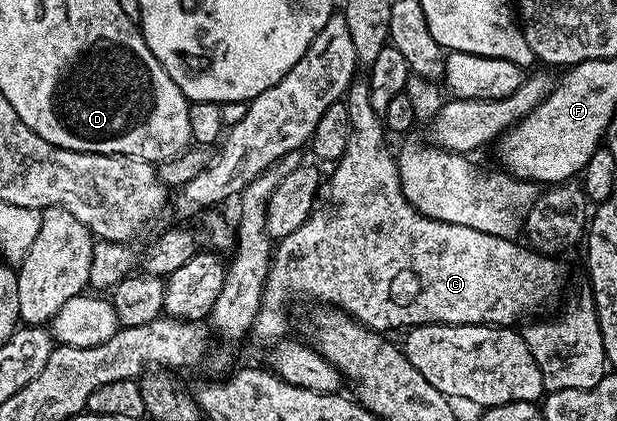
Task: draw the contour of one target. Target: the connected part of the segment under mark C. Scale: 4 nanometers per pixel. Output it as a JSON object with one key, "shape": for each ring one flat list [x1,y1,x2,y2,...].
{"shape":[[365,77,354,78,352,85,347,92,347,106,351,119,351,137,347,137,347,149,341,155,337,167,333,171,333,176,328,176,327,182,319,192,321,204,314,206,312,213,303,221,295,233,283,237,273,248,273,258,269,260,269,275,265,278,265,291,261,294,261,308,257,311,257,316,253,321,251,335,257,339,269,339,268,341,281,341,286,338,289,331,289,315,285,312,285,306,292,299,297,299,300,295,310,295,313,299,318,299,318,304,328,305,333,309,340,309,345,314,356,319,365,327,370,327,373,331,382,333,393,333,396,327,408,329,427,325,428,323,446,323,447,325,475,325,480,323,486,327,513,327,516,319,524,320,526,317,533,317,540,307,545,307,549,299,553,299,561,291,561,267,556,263,556,258,546,257,528,246,520,247,520,242,504,239,499,236,492,236,489,233,481,233,477,229,471,229,465,225,449,224,447,221,433,220,431,217,423,216,413,207,411,201,404,196,401,188,400,174,397,171,397,161,394,152,389,152,389,147,385,144,387,130,382,116,375,109,371,109,371,93,369,92,369,80]]}

